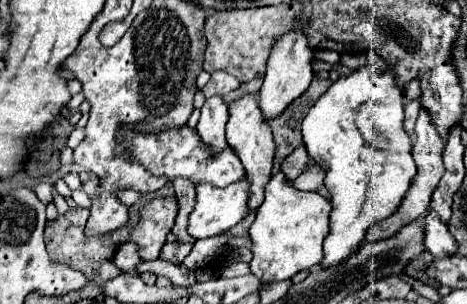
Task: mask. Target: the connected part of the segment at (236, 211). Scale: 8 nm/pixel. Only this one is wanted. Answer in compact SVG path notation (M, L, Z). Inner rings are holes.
M247 175L229 187L197 185L197 203L189 215L189 233L195 239L205 239L227 231L247 215Z

